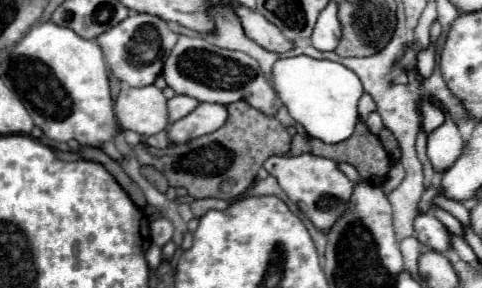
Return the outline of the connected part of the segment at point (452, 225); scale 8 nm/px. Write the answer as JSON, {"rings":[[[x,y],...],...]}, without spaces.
{"rings":[[[436,209],[436,217],[446,225],[446,229],[448,229],[452,235],[464,237],[464,227],[462,227],[462,223],[460,223],[454,215],[450,215],[450,213],[444,211],[444,209]]]}

